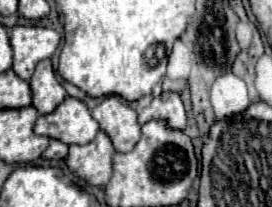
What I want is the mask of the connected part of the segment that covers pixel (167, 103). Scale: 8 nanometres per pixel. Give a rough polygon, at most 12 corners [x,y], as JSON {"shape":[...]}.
{"shape":[[178,92],[154,96],[150,106],[140,112],[144,124],[166,118],[172,128],[186,128],[184,110]]}

